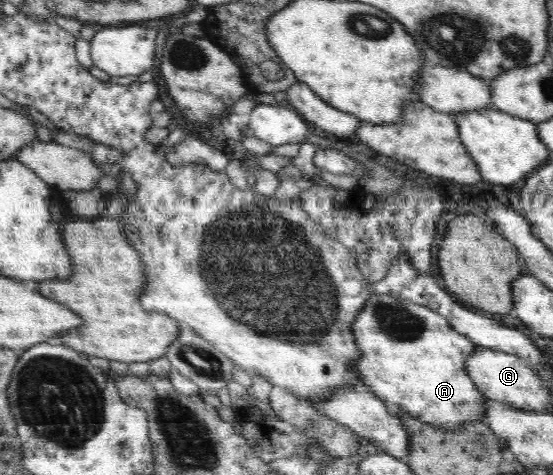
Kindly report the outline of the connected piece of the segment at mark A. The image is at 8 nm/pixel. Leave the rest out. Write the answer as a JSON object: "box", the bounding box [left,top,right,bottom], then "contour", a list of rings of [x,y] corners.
{"box":[351,293,487,430],"contour":[[[373,293],[351,330],[363,352],[357,361],[362,388],[385,402],[397,403],[410,417],[437,428],[453,430],[469,421],[484,422],[487,398],[465,369],[467,359],[479,346],[457,333],[447,318],[424,305]]]}

